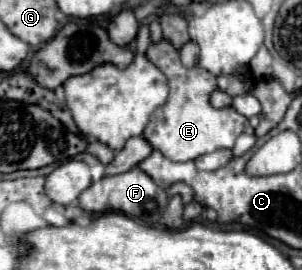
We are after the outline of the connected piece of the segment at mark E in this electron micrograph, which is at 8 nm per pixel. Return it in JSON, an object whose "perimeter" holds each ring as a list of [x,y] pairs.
{"perimeter":[[[169,39],[151,43],[147,49],[147,59],[155,63],[169,79],[169,101],[167,107],[161,107],[151,115],[149,125],[143,131],[143,137],[161,151],[171,161],[193,161],[201,155],[213,153],[217,149],[233,149],[235,139],[241,133],[253,133],[247,117],[239,115],[233,107],[215,109],[209,103],[211,93],[217,89],[217,77],[201,67],[185,67],[179,61],[179,51]]]}

